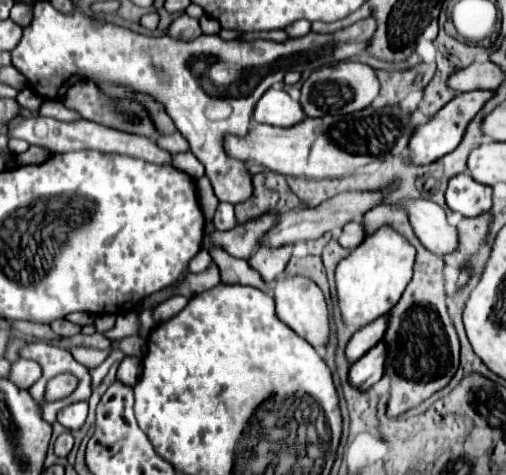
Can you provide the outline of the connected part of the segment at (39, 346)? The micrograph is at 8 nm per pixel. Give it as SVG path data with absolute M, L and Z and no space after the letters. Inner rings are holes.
M34 341L34 343L26 343L20 349L20 357L22 359L32 359L32 361L36 361L42 367L42 377L28 389L34 399L42 399L44 397L46 383L52 377L56 377L58 373L72 373L72 375L76 375L80 379L78 389L70 397L60 399L56 403L44 405L44 421L54 423L60 409L64 409L64 407L68 407L72 403L78 403L78 401L88 401L88 397L92 393L92 389L90 389L90 381L92 381L90 373L66 349L56 347L52 343L46 343L46 341Z

